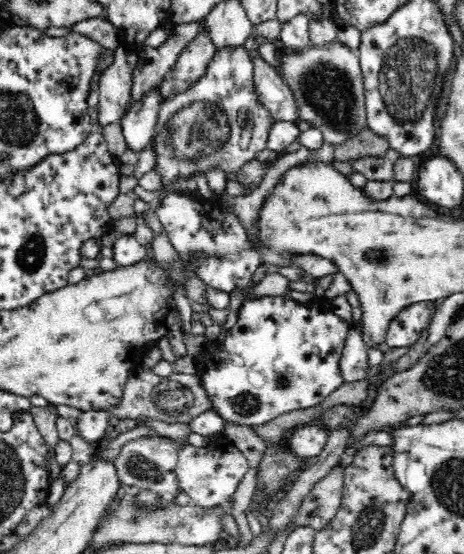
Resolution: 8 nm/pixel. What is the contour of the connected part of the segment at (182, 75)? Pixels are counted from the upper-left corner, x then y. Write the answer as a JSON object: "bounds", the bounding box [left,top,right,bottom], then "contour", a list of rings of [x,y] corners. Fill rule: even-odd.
{"bounds":[163,19,218,96],"contour":[[[204,19],[200,22],[200,30],[175,64],[175,69],[177,69],[175,78],[173,80],[170,76],[163,78],[163,94],[168,96],[170,89],[185,92],[199,84],[209,70],[210,64],[214,63],[218,51],[218,46],[214,44],[214,39],[210,35],[208,19]]]}

